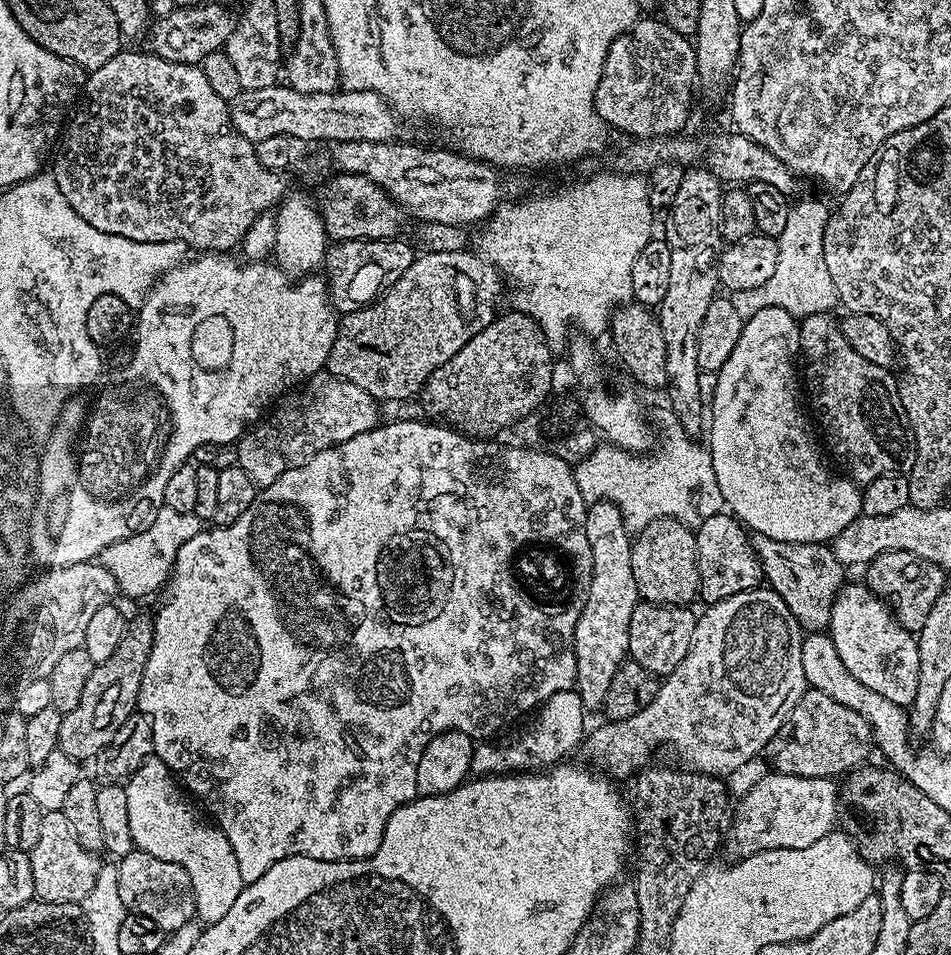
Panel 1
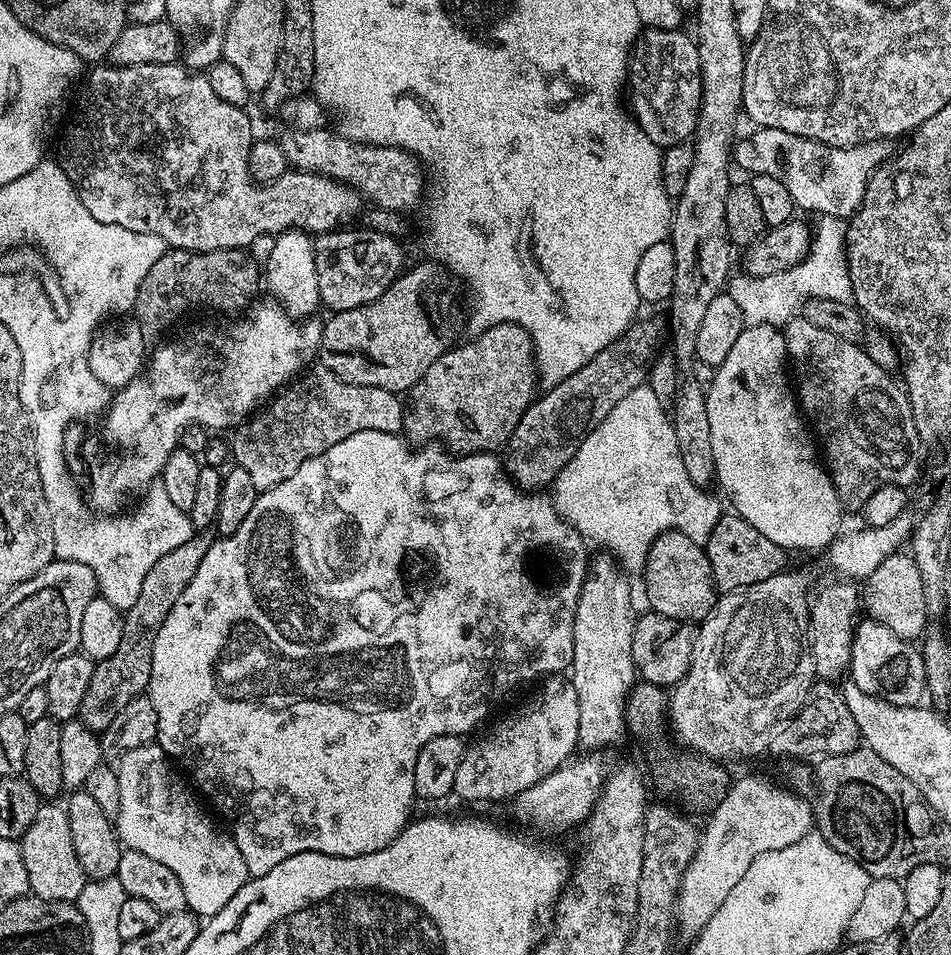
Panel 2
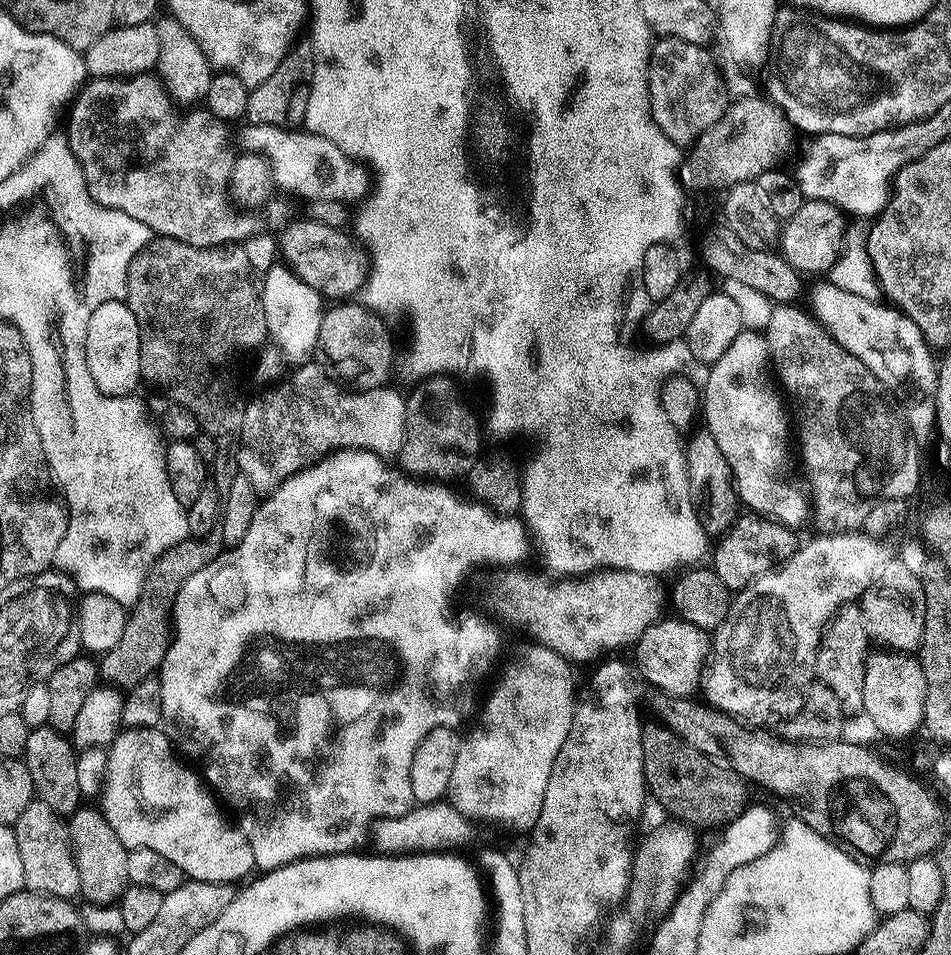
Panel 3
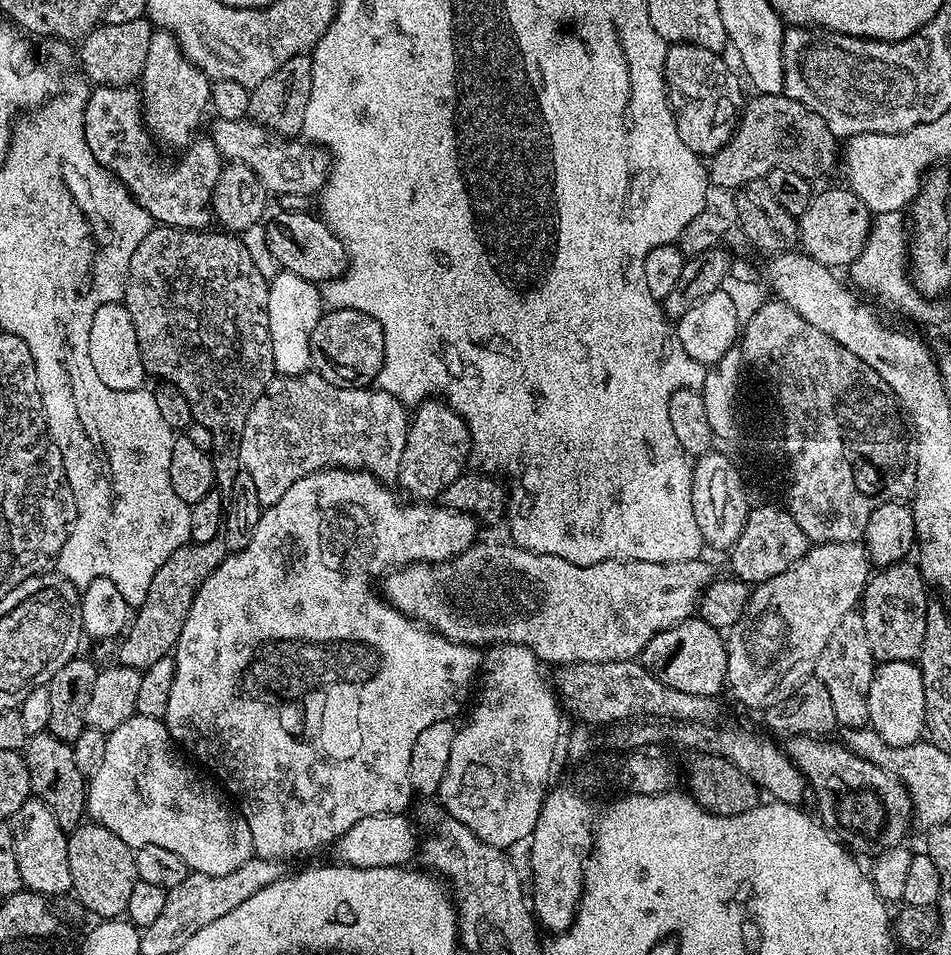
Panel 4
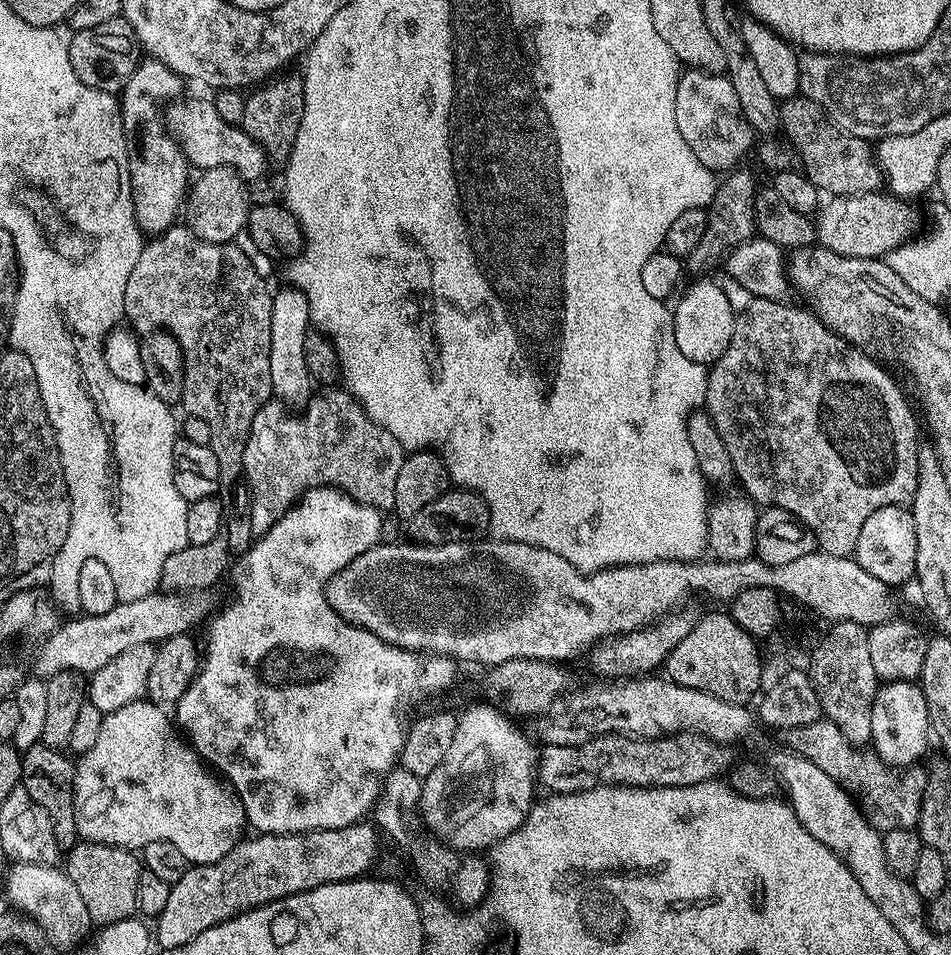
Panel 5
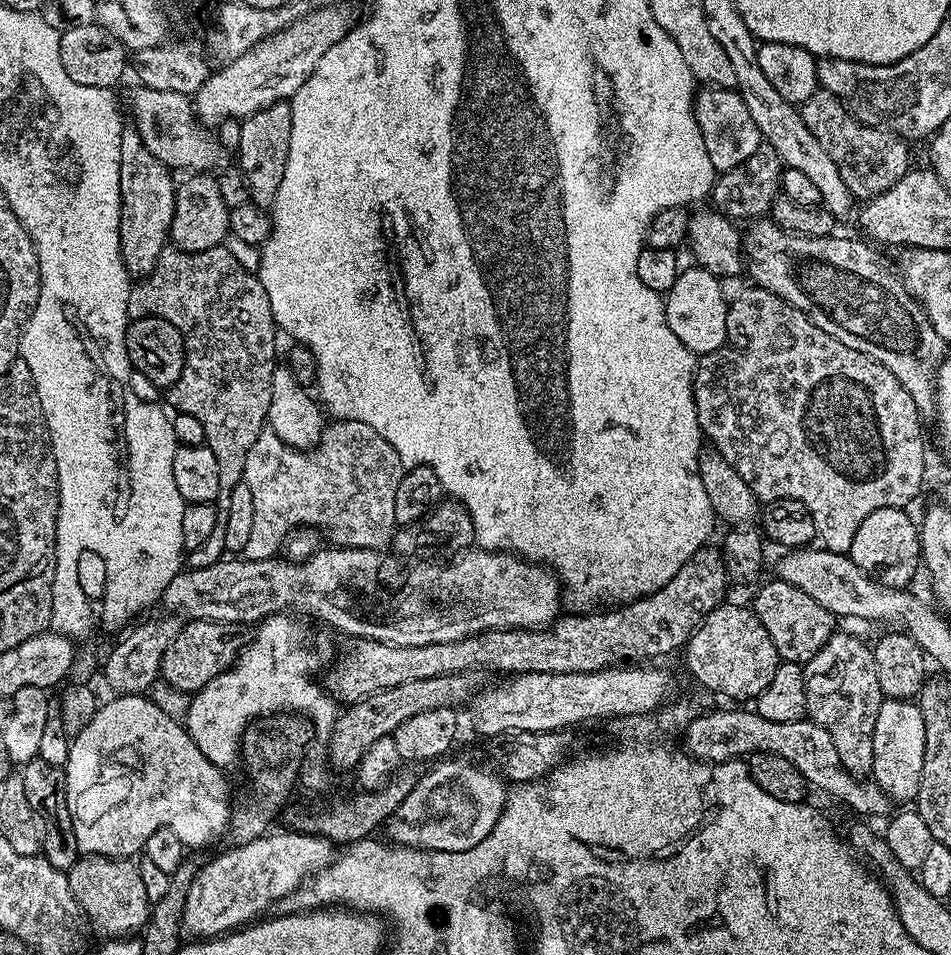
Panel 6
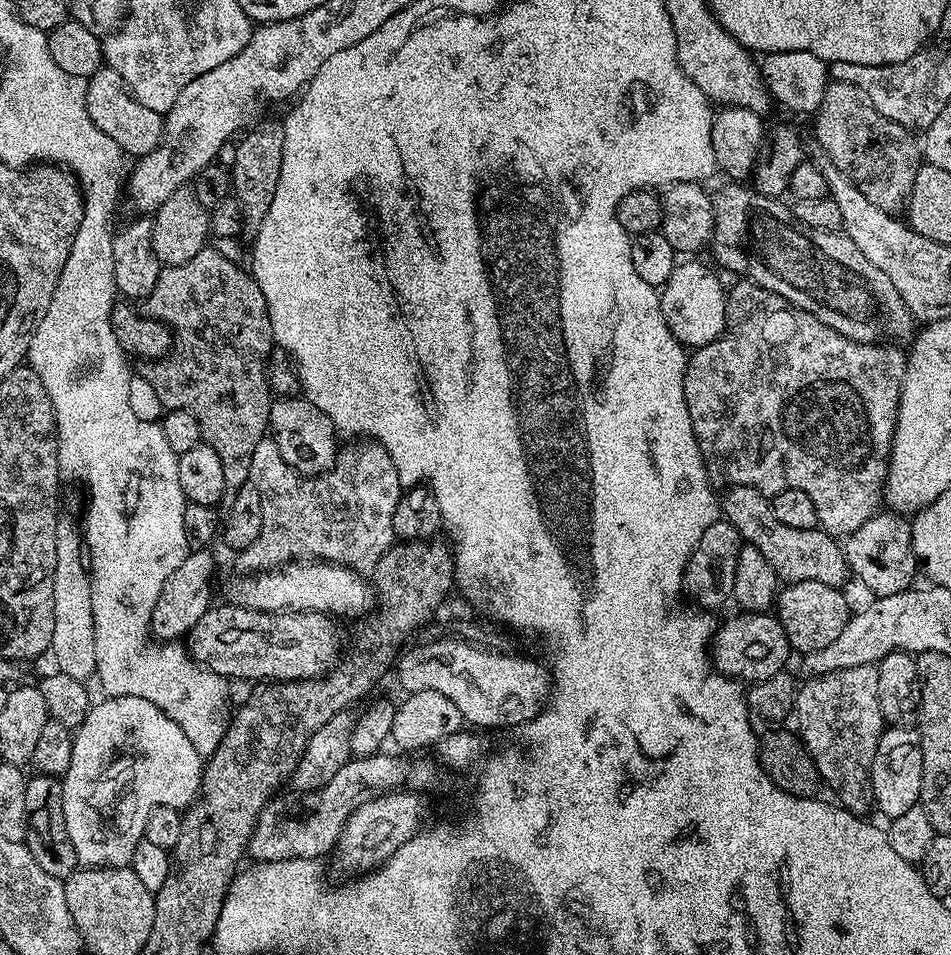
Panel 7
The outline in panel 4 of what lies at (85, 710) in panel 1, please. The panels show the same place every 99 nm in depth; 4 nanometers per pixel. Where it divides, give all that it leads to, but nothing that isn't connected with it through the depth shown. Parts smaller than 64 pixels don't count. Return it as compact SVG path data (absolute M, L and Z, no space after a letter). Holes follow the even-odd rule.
M221 532L210 542L183 544L166 558L150 582L144 603L135 611L127 632L119 641L121 644L117 661L123 667L143 671L175 649L177 640L181 637L182 627L189 616L194 594L202 582L222 564L227 555L229 555L228 544Z

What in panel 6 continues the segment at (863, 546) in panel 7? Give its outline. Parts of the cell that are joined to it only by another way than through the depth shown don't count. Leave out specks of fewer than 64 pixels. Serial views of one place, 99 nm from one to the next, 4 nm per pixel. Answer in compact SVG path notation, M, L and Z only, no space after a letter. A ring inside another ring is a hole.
M903 508L874 510L874 514L870 514L870 518L862 521L862 526L858 526L858 534L854 534L854 542L847 553L858 570L865 572L875 584L880 584L883 588L907 589L908 583L915 578L916 571L921 571L920 529L917 521L912 521L908 514Z

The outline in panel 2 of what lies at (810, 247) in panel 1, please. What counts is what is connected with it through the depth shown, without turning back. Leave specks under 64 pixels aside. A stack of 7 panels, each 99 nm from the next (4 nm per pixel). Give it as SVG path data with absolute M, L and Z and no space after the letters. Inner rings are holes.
M820 216L817 219L817 224L814 224L814 235L812 238L812 246L808 252L804 255L804 259L800 260L794 266L790 266L790 270L785 272L779 272L778 274L770 274L769 276L747 276L744 274L729 275L728 283L726 285L726 294L730 298L734 298L734 302L738 302L738 310L742 310L744 315L745 325L749 324L774 324L777 326L783 326L788 323L789 320L793 320L794 317L803 309L804 305L810 300L833 300L834 302L846 302L847 304L853 303L854 297L852 295L852 283L850 282L850 274L848 273L848 257L846 255L846 224L839 216Z

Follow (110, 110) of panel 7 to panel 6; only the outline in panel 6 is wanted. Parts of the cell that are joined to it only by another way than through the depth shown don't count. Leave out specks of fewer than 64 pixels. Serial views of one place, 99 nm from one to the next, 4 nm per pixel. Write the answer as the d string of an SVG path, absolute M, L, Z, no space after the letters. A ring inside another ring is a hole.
M136 86L132 92L132 116L146 150L169 169L192 168L188 170L200 174L212 170L216 159L222 156L217 137L200 123L193 101L185 93Z

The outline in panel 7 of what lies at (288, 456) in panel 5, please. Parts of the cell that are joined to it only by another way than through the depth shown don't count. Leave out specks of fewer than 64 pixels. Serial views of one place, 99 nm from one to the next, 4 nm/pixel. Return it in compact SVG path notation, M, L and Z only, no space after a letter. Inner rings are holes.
M266 438L262 442L258 442L258 446L254 450L254 462L250 462L250 474L252 475L251 483L258 486L258 494L262 498L262 530L258 530L258 538L254 538L254 542L250 542L250 546L246 546L246 550L235 553L237 573L255 574L258 572L270 572L274 568L283 568L286 564L293 562L307 562L309 560L323 560L329 564L343 564L345 568L353 568L354 571L361 574L375 573L378 562L382 558L382 554L386 554L386 550L392 547L397 539L394 534L394 506L398 506L402 495L402 485L398 478L398 470L394 466L394 462L390 458L390 454L378 442L352 442L349 448L341 447L336 454L336 463L332 465L328 471L323 472L320 476L303 476L298 470L284 461L282 454L278 450L275 439Z

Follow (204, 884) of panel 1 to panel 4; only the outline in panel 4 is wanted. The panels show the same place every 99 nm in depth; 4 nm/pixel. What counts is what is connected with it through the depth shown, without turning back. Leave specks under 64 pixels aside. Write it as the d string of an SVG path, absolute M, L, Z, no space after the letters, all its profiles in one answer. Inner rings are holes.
M131 716L107 733L107 738L102 766L86 784L86 812L95 823L118 834L134 850L147 844L166 846L185 860L191 871L211 876L230 874L253 859L246 818L230 806L225 793L199 767L188 765L189 757L174 743L161 717Z

